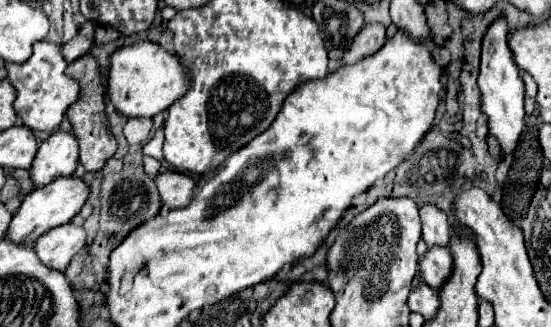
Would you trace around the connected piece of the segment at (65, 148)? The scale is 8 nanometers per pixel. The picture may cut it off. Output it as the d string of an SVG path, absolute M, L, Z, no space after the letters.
M57 130L41 146L31 166L35 186L45 186L59 176L71 176L79 164L79 144L75 134Z

